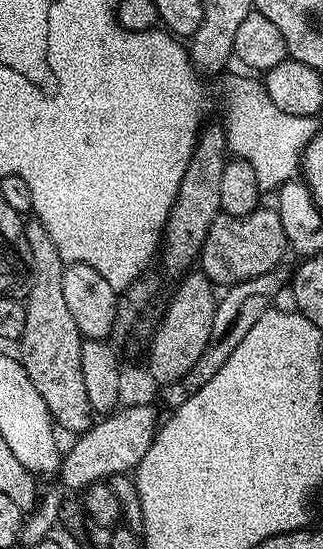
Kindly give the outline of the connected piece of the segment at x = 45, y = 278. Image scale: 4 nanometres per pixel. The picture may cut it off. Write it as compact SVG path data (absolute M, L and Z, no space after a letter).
M30 219L25 225L25 233L27 246L31 246L33 281L23 301L27 310L27 322L23 325L19 341L19 361L35 384L35 389L39 390L40 397L46 402L54 425L61 430L66 428L72 434L84 433L93 427L95 413L91 402L87 402L83 370L79 363L83 337L63 298L63 276L67 265L59 254L59 246L55 246L51 234L47 234L40 220Z

